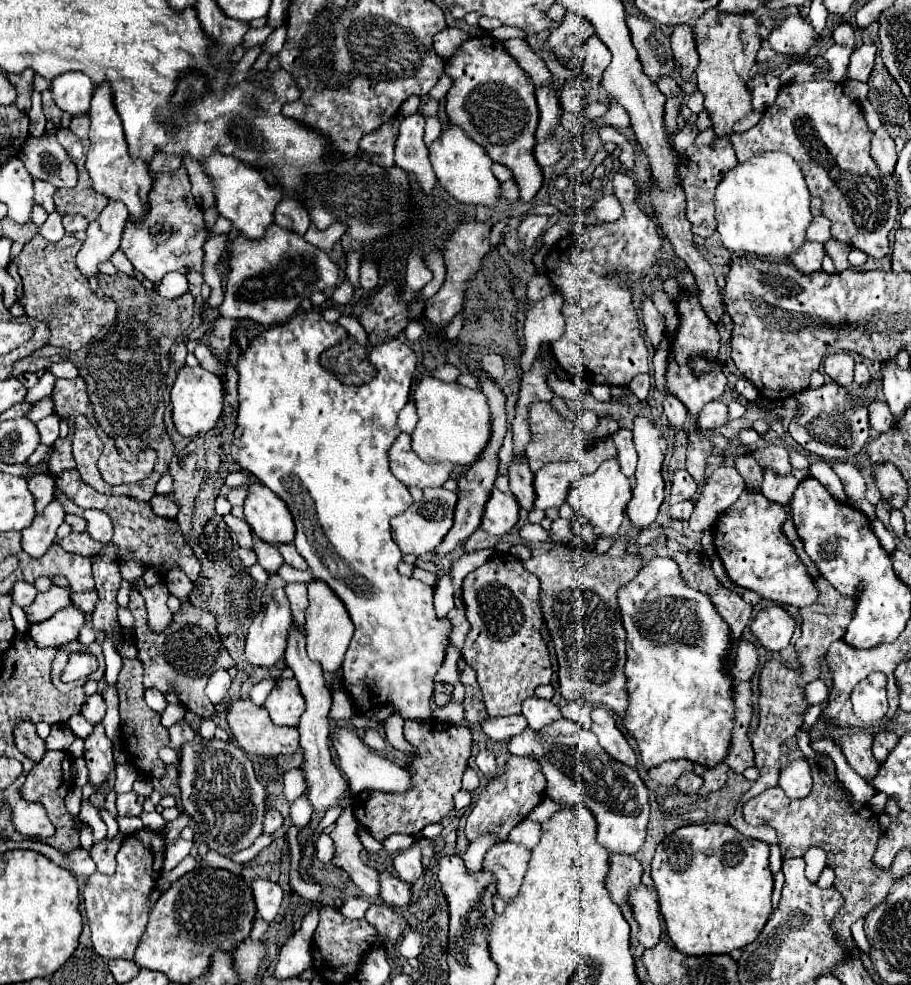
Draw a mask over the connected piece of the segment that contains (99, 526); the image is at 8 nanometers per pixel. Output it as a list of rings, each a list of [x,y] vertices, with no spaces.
[[[56,490],[56,498],[64,504],[66,514],[74,514],[74,516],[80,516],[86,520],[86,532],[92,536],[92,540],[96,540],[100,544],[108,544],[112,540],[112,520],[110,520],[110,516],[106,516],[106,512],[74,506],[74,502],[68,500],[60,490]]]

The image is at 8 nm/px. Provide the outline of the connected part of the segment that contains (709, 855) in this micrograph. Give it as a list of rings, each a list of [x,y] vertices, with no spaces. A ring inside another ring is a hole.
[[[690,824],[678,828],[658,844],[650,864],[650,874],[658,890],[660,912],[666,924],[666,934],[686,956],[730,954],[758,938],[768,916],[772,914],[772,872],[768,868],[768,844],[750,840],[730,824]]]

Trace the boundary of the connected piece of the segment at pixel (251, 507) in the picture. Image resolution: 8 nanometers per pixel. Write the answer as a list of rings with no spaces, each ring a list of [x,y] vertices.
[[[260,482],[248,484],[248,496],[244,502],[246,522],[252,526],[254,536],[270,544],[288,544],[294,540],[292,514],[270,488]]]

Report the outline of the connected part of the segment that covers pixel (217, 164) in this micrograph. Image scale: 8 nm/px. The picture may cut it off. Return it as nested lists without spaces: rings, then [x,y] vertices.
[[[214,152],[202,162],[202,170],[212,178],[214,184],[214,196],[216,196],[216,208],[218,212],[232,220],[232,226],[236,232],[244,232],[248,238],[256,240],[264,234],[266,226],[274,222],[274,208],[282,200],[282,194],[274,190],[260,172],[256,172],[250,164],[244,164],[242,160],[234,156],[226,156],[220,152]]]

